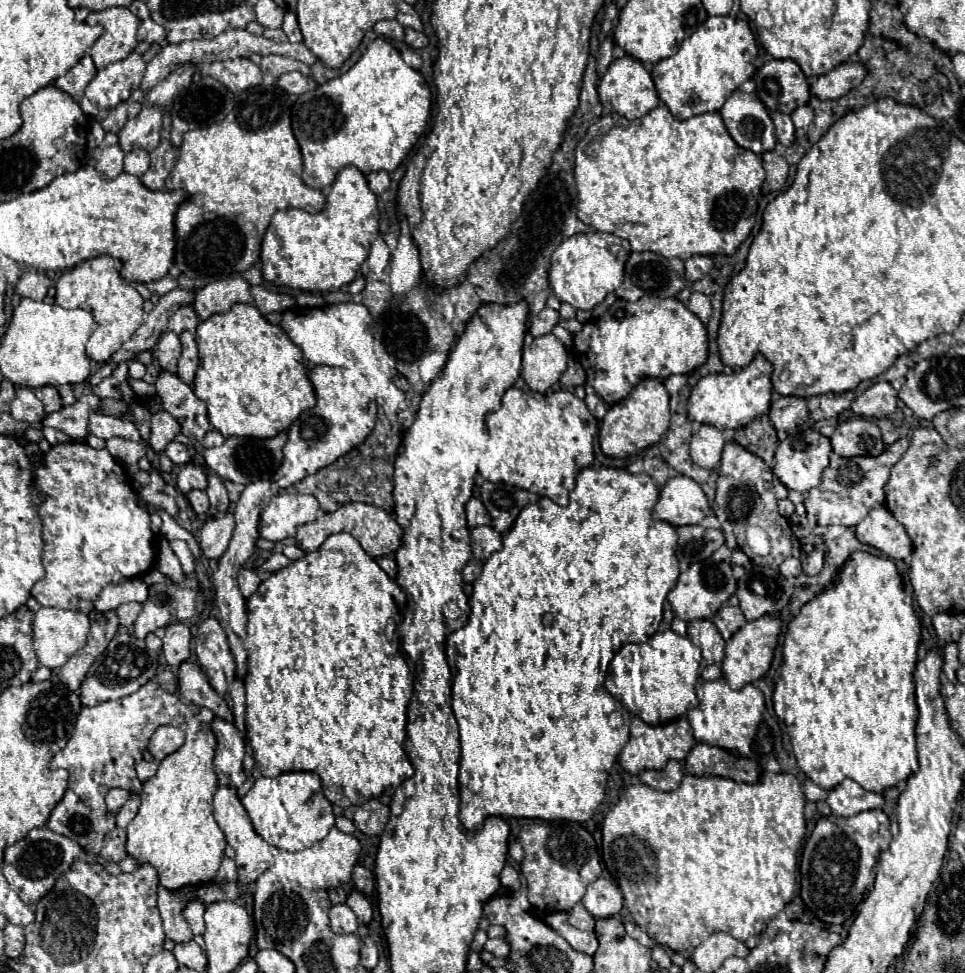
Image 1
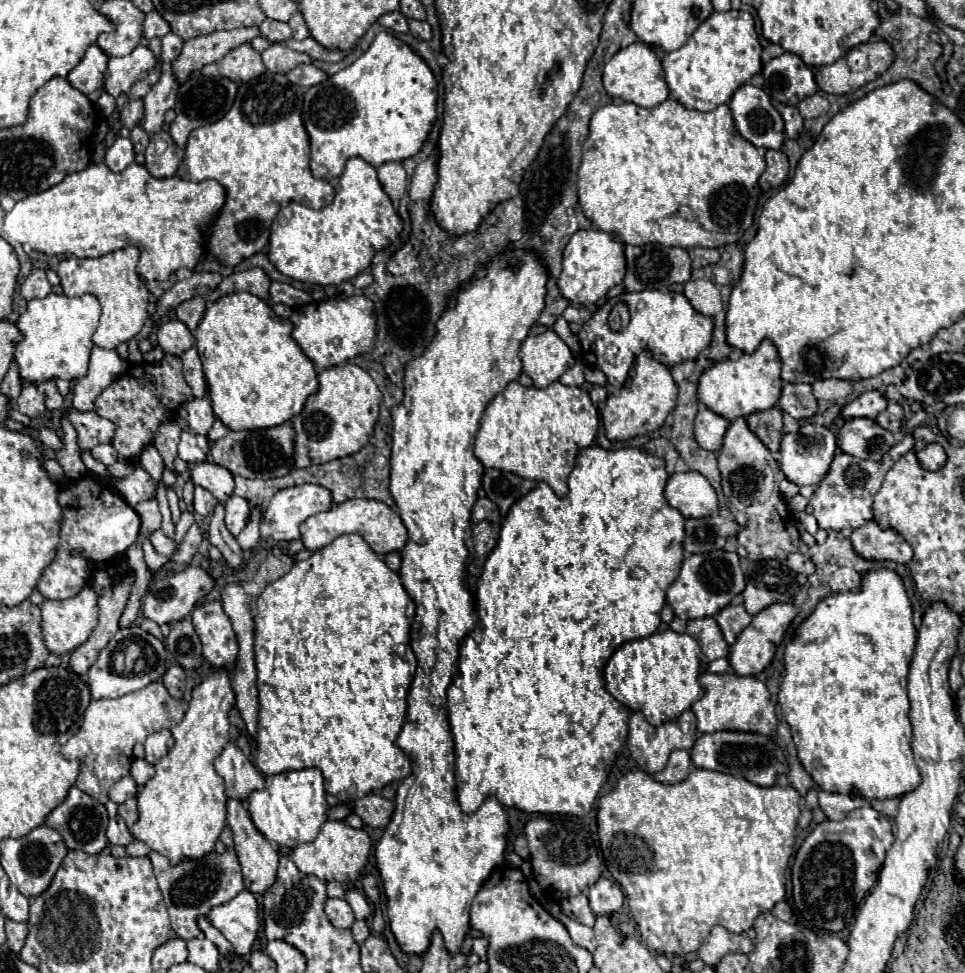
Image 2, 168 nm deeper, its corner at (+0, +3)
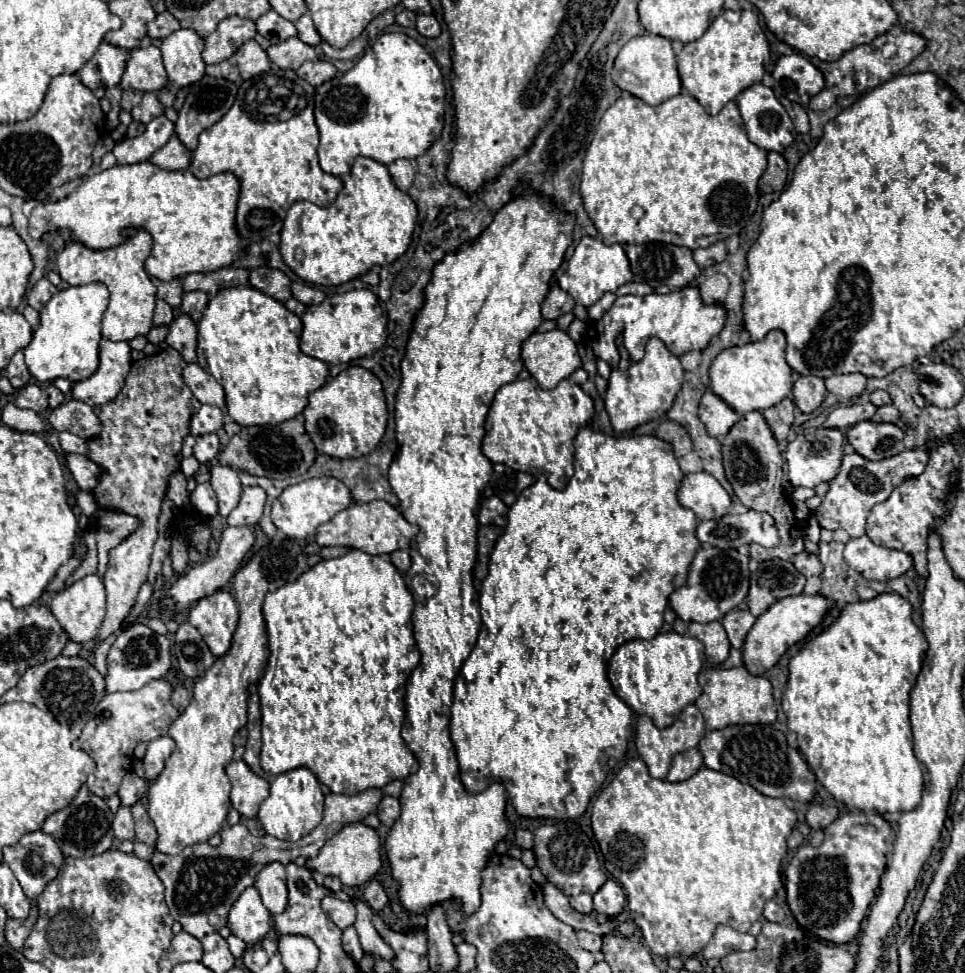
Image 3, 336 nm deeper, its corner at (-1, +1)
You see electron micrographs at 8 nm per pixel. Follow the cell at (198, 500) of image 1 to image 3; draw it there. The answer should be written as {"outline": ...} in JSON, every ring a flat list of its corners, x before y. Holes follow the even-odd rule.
{"outline":[[209,482,197,484,197,488,191,492,191,504,199,512,199,516,205,520,209,520,217,514,217,498,215,498,215,492]]}

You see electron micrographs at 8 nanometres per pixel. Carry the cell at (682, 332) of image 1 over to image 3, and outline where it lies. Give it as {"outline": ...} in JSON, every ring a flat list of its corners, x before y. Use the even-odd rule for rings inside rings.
{"outline":[[685,286,677,292,669,294,647,294,647,296,621,296,615,300,609,312,603,314,601,320,593,322,593,350,597,358,603,358,611,368,617,368,619,364,619,352,617,352,617,336,623,336,623,346,629,352,631,360,643,358,645,342,653,336,661,338,667,348,681,356,691,350,703,350,713,336,721,332,727,320,727,310,723,304,705,304,701,300,697,286]]}

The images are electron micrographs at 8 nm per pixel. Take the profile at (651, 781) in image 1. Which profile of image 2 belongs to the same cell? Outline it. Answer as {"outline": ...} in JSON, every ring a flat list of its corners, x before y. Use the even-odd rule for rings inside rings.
{"outline":[[674,750,670,754,670,760,668,760,666,768,660,770,660,772,656,772,654,780,662,782,662,784,678,784,678,782,682,782,682,780,688,778,690,766,692,766,690,754,686,750]]}

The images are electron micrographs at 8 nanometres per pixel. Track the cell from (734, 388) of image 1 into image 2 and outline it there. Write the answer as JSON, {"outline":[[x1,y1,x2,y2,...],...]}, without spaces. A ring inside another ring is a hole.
{"outline":[[764,340,752,354,742,354,738,360,722,360,708,368,698,382,698,402,732,422,740,416,772,408,780,398,780,390,780,358,774,344]]}

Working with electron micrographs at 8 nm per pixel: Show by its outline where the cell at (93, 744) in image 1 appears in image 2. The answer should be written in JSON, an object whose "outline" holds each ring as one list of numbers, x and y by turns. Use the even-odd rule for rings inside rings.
{"outline":[[152,682,144,690,112,698,112,700,92,700,84,712,84,722,60,750,60,754,68,760,80,762,80,776,76,780,76,788,96,798,100,804,108,802,108,790,116,784,124,774,130,774,132,764,132,748,136,742,144,742,148,734,158,732,162,728,176,726,188,706,182,698,172,698,162,682]]}

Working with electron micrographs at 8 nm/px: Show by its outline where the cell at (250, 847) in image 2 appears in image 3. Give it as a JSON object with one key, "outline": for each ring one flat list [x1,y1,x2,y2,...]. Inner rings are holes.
{"outline":[[273,862,259,872,255,888,261,892,261,900,273,916,281,914,287,908,287,876,285,866,281,866,279,862]]}

